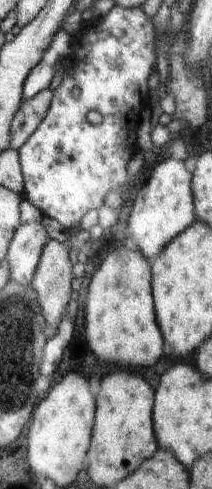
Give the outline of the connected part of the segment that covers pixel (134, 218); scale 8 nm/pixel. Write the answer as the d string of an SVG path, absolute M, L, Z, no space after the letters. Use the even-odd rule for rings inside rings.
M170 156L157 159L155 163L145 187L137 193L135 206L128 219L127 241L131 246L131 241L135 241L135 248L139 248L151 262L178 234L192 226L196 213L194 189L191 189L194 187L191 185L191 171L185 167L185 163Z

